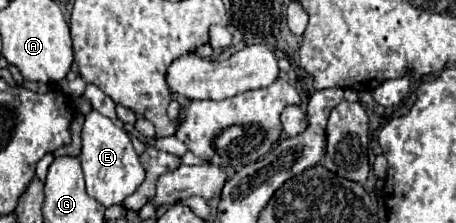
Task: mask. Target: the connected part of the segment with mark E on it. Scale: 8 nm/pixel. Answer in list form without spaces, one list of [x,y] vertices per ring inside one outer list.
[[[92,110],[86,114],[86,122],[82,126],[82,154],[80,154],[84,178],[88,184],[88,194],[96,198],[102,206],[122,204],[126,196],[136,192],[136,188],[144,182],[144,168],[134,152],[134,146],[124,128],[118,128],[110,118]]]

